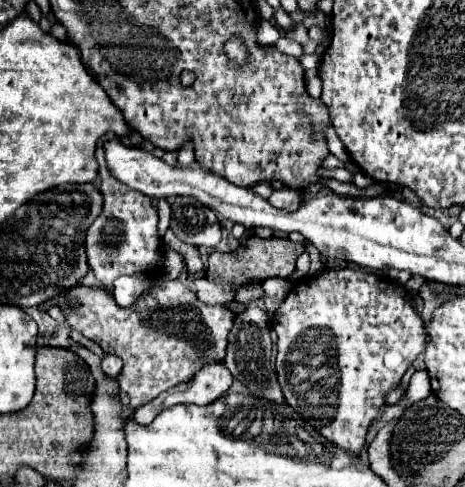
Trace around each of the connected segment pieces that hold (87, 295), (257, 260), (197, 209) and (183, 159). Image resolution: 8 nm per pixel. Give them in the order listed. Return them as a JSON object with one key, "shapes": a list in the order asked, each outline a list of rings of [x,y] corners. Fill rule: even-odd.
{"shapes":[[[[159,278],[129,308],[121,308],[111,288],[95,282],[93,286],[75,284],[57,294],[55,304],[61,308],[69,328],[97,342],[103,350],[115,352],[125,364],[119,378],[121,392],[129,396],[131,408],[149,404],[161,392],[189,382],[203,366],[223,362],[227,336],[233,326],[233,312],[225,304],[205,304],[181,280]]],[[[277,234],[273,238],[251,236],[251,238],[247,238],[245,246],[239,248],[237,252],[229,252],[229,254],[213,252],[207,260],[207,280],[215,282],[215,284],[243,286],[247,282],[261,282],[271,276],[285,278],[287,274],[291,274],[295,270],[295,262],[297,262],[299,254],[303,254],[303,250],[305,250],[303,244],[291,242],[287,236],[277,236]]],[[[177,196],[171,202],[171,230],[193,246],[215,248],[221,240],[221,226],[215,212],[193,196]]],[[[185,142],[179,148],[179,164],[181,166],[193,166],[195,164],[195,154],[193,154],[193,144],[191,142]]]]}

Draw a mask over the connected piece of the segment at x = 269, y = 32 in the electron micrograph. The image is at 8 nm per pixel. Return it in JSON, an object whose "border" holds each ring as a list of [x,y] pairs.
{"border":[[[267,20],[259,22],[259,26],[257,26],[257,44],[259,46],[269,46],[269,44],[277,42],[279,38],[281,38],[281,34],[271,22],[267,22]]]}

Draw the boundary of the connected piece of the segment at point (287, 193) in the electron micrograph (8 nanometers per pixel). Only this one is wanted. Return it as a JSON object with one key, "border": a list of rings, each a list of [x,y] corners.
{"border":[[[281,188],[269,196],[269,202],[273,202],[273,206],[283,208],[283,210],[297,210],[301,202],[301,192],[291,190],[291,188]]]}

